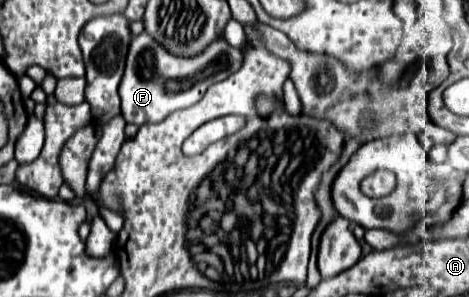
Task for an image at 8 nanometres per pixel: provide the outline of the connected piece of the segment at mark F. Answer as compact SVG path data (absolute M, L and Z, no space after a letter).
M143 31L141 35L133 37L133 43L129 47L125 75L119 87L121 113L127 123L135 125L163 121L173 111L187 109L201 101L201 97L213 83L227 79L241 67L241 59L241 51L231 47L225 39L215 39L199 55L183 57L169 53L147 31Z

